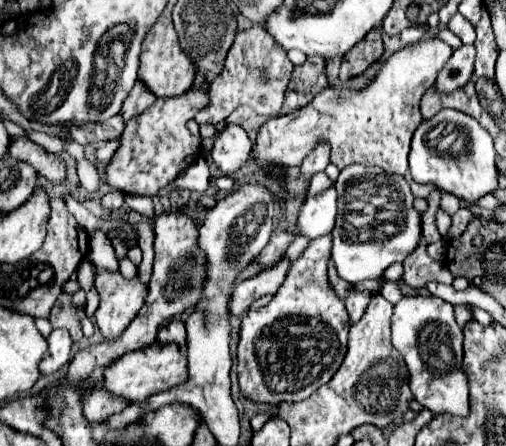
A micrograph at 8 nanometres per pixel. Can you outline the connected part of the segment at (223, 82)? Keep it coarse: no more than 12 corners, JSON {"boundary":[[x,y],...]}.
{"boundary":[[261,26],[237,32],[211,104],[219,124],[239,104],[277,116],[293,64]]}

